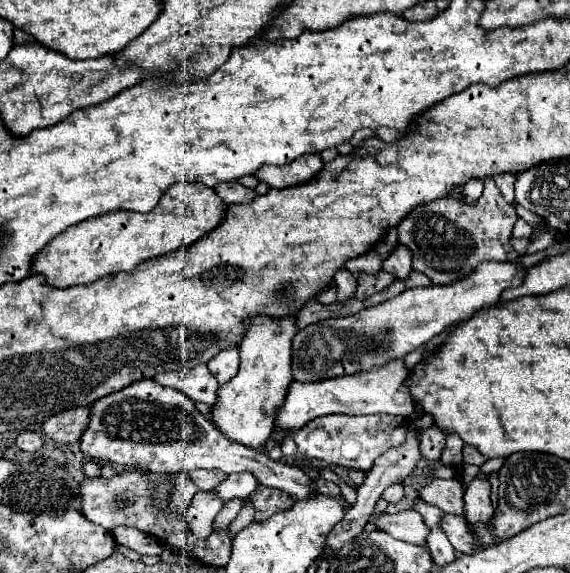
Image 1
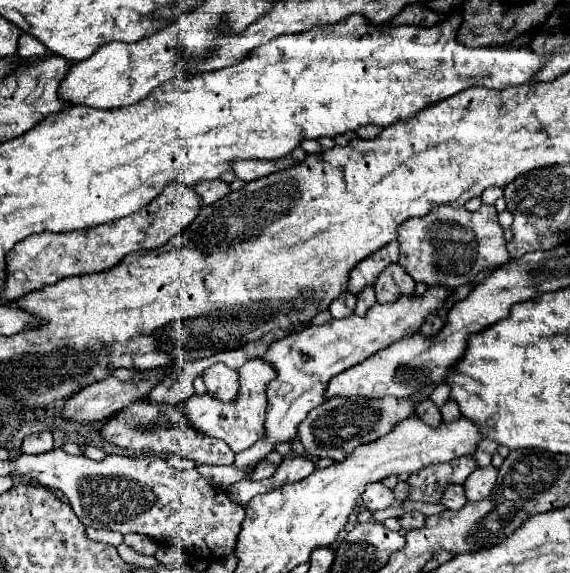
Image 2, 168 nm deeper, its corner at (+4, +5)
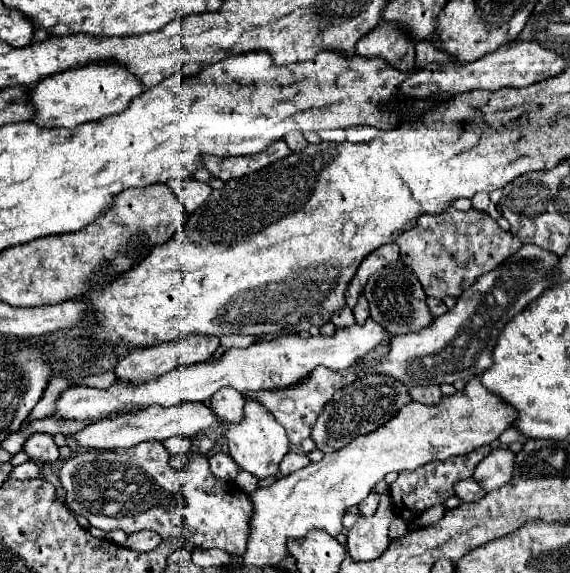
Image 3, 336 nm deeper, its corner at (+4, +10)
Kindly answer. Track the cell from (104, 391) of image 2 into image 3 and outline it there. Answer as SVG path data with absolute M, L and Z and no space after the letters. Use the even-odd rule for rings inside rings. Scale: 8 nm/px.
M185 336L177 342L167 342L159 344L155 348L145 348L145 350L133 350L129 352L115 368L115 374L119 382L129 382L129 384L143 384L147 380L155 380L157 376L163 376L165 372L171 372L179 366L189 366L197 362L205 362L215 350L219 348L219 340L215 336Z

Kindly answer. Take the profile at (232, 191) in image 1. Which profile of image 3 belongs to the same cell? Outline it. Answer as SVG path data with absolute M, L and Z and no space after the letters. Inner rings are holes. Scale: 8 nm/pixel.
M189 178L189 180L171 180L167 184L179 196L185 212L193 212L195 208L199 208L207 200L211 190L213 190L209 182L201 182L201 180L195 180L195 178Z

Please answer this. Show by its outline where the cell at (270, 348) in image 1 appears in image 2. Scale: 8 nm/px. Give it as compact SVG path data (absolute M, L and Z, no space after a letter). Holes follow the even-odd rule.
M251 359L249 363L245 363L239 369L241 387L239 387L239 395L233 403L219 403L215 397L205 393L205 395L193 395L187 401L183 401L181 411L193 429L197 429L199 433L203 433L207 437L225 441L235 453L241 453L247 447L251 447L255 441L265 437L265 411L267 411L265 389L267 389L267 383L271 381L271 377L275 379L275 371L269 363L265 363L261 359Z

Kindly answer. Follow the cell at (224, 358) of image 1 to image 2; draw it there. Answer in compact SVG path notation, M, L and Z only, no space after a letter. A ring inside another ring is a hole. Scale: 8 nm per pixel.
M217 363L213 367L209 367L205 373L203 373L203 379L205 379L205 385L207 385L207 393L223 403L227 401L233 401L237 397L237 391L239 391L239 375L237 371L229 369L227 365L223 363Z

